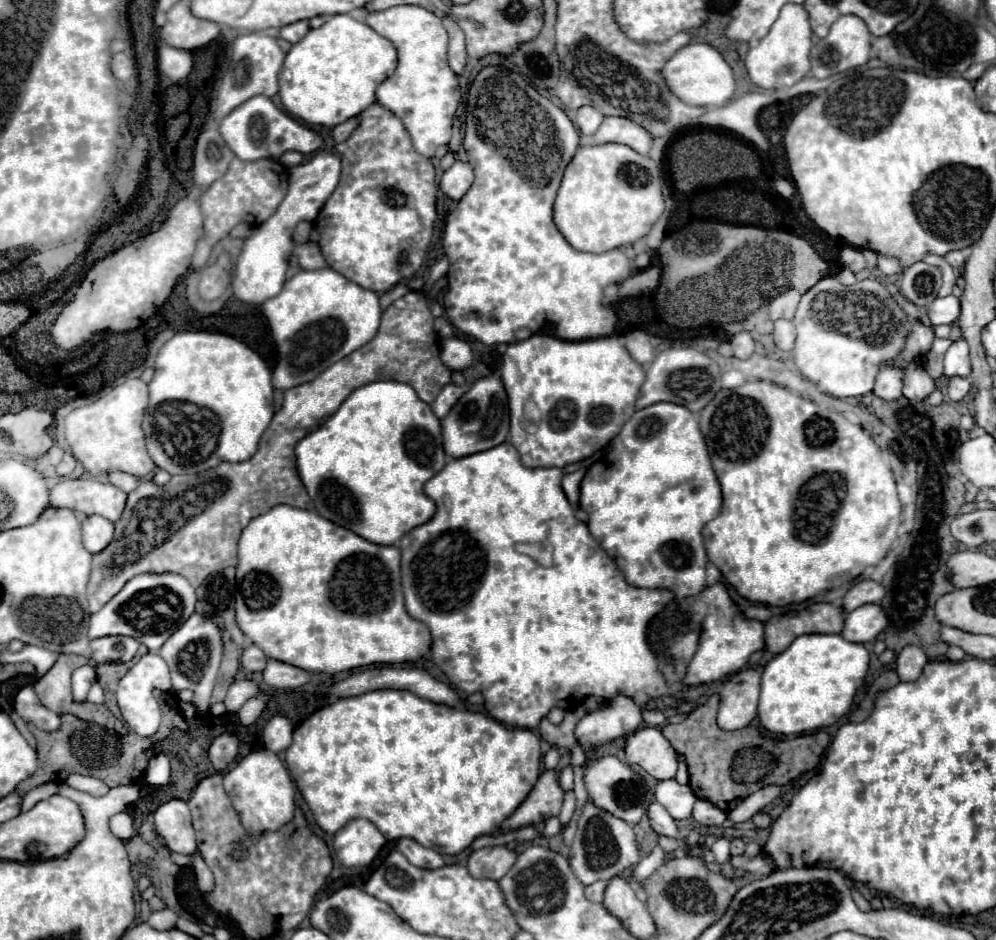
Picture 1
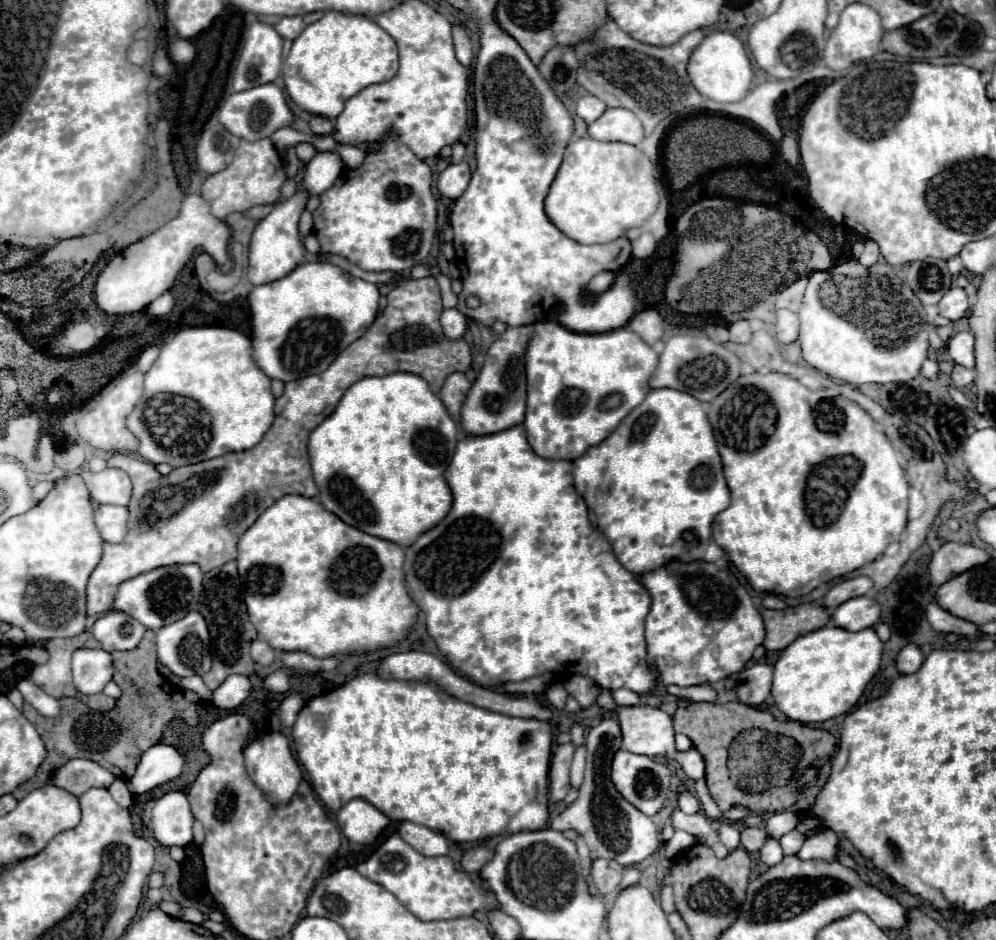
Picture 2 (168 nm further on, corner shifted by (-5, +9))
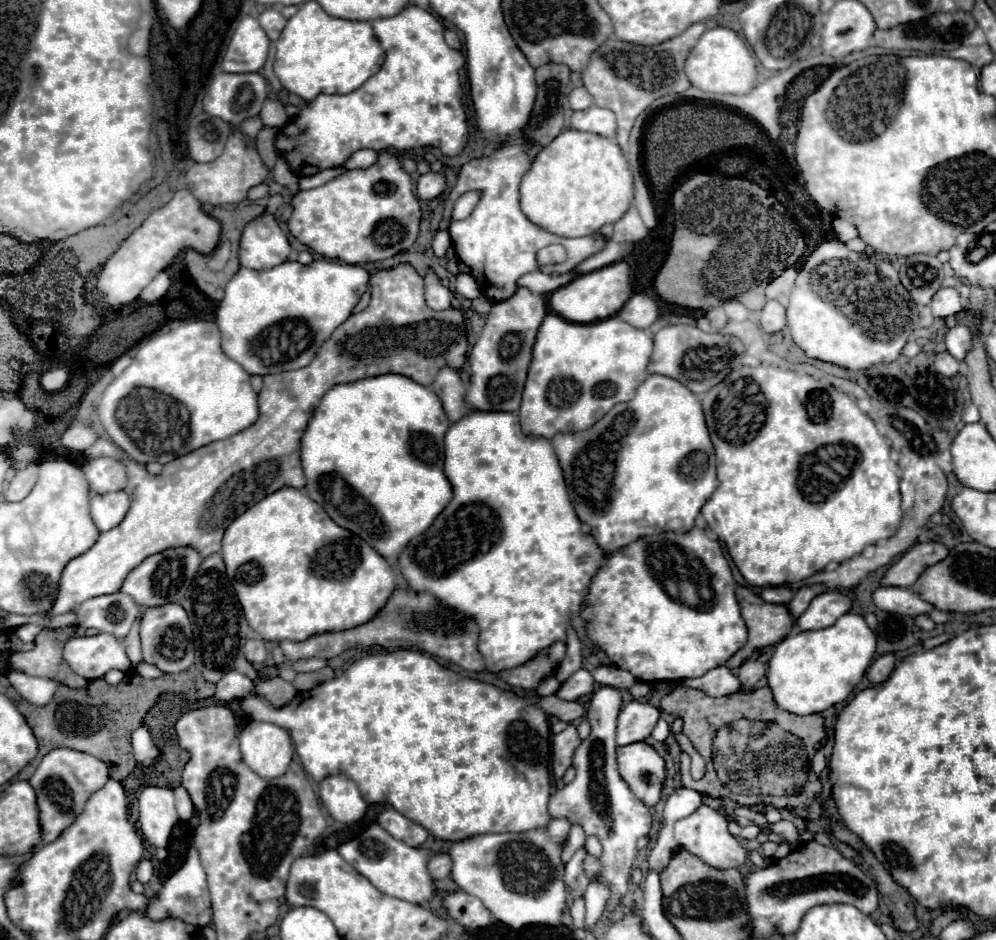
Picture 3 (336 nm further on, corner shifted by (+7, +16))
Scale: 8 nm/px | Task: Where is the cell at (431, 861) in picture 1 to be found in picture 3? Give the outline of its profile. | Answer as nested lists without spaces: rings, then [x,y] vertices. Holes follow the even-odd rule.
[[[384,808],[380,812],[380,816],[378,816],[378,824],[386,832],[390,832],[394,838],[406,842],[412,848],[420,848],[426,842],[426,838],[428,838],[428,832],[420,824],[416,824],[410,818],[402,816],[394,808]]]

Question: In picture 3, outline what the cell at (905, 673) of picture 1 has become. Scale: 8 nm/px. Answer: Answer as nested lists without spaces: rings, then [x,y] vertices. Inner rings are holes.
[[[894,654],[878,656],[874,664],[868,668],[868,680],[872,684],[882,684],[890,676],[892,670],[894,670]]]

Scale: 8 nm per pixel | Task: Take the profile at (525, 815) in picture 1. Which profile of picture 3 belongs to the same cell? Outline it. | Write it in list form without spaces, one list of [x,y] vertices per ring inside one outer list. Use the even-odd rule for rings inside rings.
[[[570,722],[566,726],[566,730],[562,730],[560,734],[554,736],[554,760],[552,760],[552,774],[554,778],[562,778],[564,772],[568,770],[568,766],[572,764],[572,756],[574,750],[580,746],[580,736],[576,726]]]

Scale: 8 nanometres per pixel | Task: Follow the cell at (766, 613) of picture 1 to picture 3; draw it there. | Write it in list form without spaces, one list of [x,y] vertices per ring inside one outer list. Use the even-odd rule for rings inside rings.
[[[776,586],[776,588],[764,588],[760,592],[760,596],[766,602],[774,602],[774,604],[788,604],[792,600],[792,590],[788,586]]]

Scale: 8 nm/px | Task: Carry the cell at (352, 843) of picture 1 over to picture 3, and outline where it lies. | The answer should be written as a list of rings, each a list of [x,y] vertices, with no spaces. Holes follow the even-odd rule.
[[[330,774],[320,780],[320,800],[330,816],[344,824],[358,822],[368,808],[358,786],[346,774]]]

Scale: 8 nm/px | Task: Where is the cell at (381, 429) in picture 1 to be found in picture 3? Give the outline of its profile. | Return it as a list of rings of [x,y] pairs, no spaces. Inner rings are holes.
[[[382,374],[382,376],[352,382],[352,384],[338,384],[324,394],[324,398],[320,400],[320,406],[316,408],[316,412],[302,436],[302,464],[304,464],[304,474],[308,480],[306,492],[314,502],[318,502],[324,508],[324,512],[338,526],[342,526],[342,528],[350,530],[352,534],[360,536],[362,540],[366,540],[376,552],[380,552],[380,556],[384,556],[384,558],[396,556],[408,546],[408,540],[412,540],[412,536],[420,536],[420,532],[426,532],[430,528],[430,524],[436,520],[436,516],[452,500],[452,484],[444,476],[444,434],[448,428],[450,428],[450,420],[448,420],[436,392],[432,392],[432,388],[426,388],[406,376]]]

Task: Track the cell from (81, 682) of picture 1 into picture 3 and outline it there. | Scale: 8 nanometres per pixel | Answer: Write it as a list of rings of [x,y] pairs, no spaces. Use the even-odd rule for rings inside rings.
[[[96,634],[90,638],[72,638],[64,646],[64,660],[70,668],[86,678],[102,678],[110,670],[130,670],[130,660],[124,652],[124,644],[116,636]]]

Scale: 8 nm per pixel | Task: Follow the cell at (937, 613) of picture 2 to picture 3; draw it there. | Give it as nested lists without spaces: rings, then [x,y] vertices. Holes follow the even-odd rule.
[[[882,586],[872,592],[872,602],[876,608],[892,614],[902,614],[902,616],[918,616],[926,614],[932,610],[932,606],[920,596],[916,596],[910,588],[894,588],[894,586]]]

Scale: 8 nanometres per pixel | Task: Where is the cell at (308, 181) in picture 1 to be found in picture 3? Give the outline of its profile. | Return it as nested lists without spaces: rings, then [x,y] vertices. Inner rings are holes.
[[[264,212],[244,228],[240,242],[240,266],[268,270],[286,262],[288,256],[290,244],[286,234],[270,212]]]

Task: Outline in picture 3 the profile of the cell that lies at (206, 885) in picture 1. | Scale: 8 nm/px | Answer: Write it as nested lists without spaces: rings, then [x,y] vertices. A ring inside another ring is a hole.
[[[178,786],[174,788],[174,796],[176,796],[176,810],[178,810],[178,816],[182,820],[190,820],[192,814],[194,814],[194,806],[192,806],[192,800],[186,792],[184,786]]]

